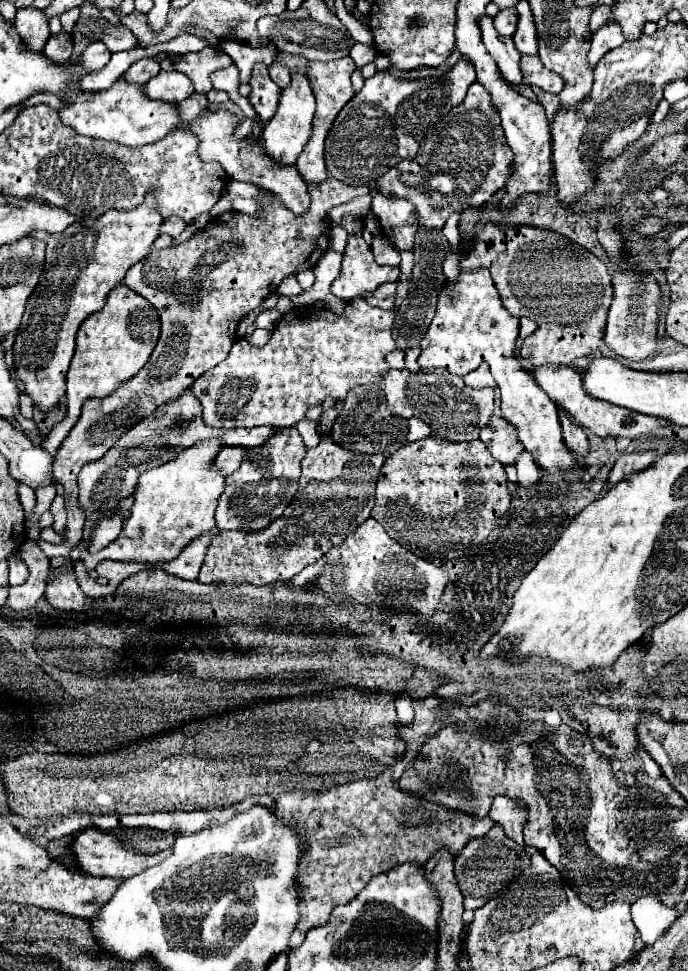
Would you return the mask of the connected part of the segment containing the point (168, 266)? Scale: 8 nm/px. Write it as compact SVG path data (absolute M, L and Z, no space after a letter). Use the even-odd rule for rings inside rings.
M328 176L322 182L306 182L306 184L308 184L308 194L310 194L310 208L308 208L308 212L304 212L300 216L296 216L290 208L286 208L286 204L280 200L280 196L276 196L274 192L266 192L266 194L256 198L256 202L260 206L258 216L248 216L248 214L242 214L236 210L224 212L224 214L212 218L206 228L198 230L186 242L174 244L174 246L168 246L162 250L154 250L126 272L124 284L130 286L134 292L142 294L158 310L160 324L162 324L160 338L158 338L154 352L150 354L150 360L136 376L132 376L130 380L120 384L112 394L108 394L104 398L92 398L92 400L88 398L86 400L86 404L82 406L82 414L80 414L78 424L70 430L70 434L62 442L58 456L54 458L54 472L52 474L54 474L54 480L64 486L62 496L66 500L66 512L68 512L68 524L66 524L68 534L66 534L66 544L60 544L60 546L36 540L36 546L48 558L68 556L70 548L74 548L82 536L84 512L82 512L80 502L78 502L78 486L76 486L76 478L78 478L80 468L86 462L94 462L94 460L102 458L124 436L124 432L128 432L134 424L138 424L140 420L154 414L158 406L164 406L166 402L176 400L182 392L186 392L194 384L194 380L200 374L204 374L210 368L214 368L216 364L220 364L228 356L232 344L236 342L238 322L252 308L256 308L264 298L274 294L278 284L286 276L300 274L304 270L314 268L316 262L322 258L322 254L328 250L330 230L332 230L330 220L328 220L328 212L334 206L350 202L354 196L370 192L368 186L346 186L344 182L340 182L332 176Z

